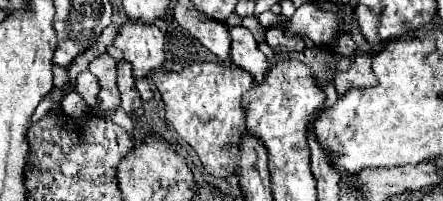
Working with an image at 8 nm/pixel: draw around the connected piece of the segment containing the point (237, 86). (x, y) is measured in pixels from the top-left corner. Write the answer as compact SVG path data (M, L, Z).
M193 63L179 73L153 73L153 83L165 103L165 119L199 155L205 171L215 177L233 175L239 161L239 137L245 133L241 97L251 89L253 77L235 65Z

